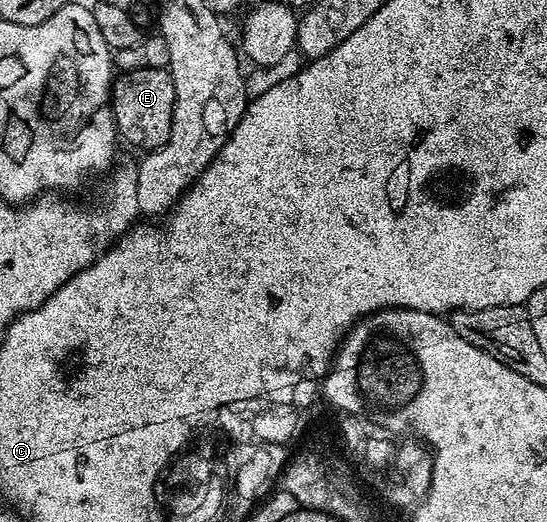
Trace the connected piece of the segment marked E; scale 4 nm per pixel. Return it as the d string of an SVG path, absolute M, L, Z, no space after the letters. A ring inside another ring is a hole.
M168 68L122 72L111 85L111 108L124 144L126 141L129 145L138 145L141 151L163 147L171 135L171 119L175 111L175 83Z

